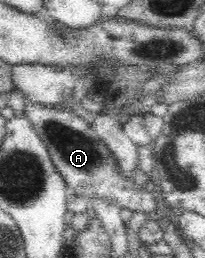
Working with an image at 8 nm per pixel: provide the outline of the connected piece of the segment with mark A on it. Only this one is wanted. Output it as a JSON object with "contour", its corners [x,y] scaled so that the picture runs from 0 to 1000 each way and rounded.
{"contour":[[[132,391],[117,395],[117,453],[185,516],[229,566],[254,624],[322,694],[332,725],[380,760],[420,767],[488,756],[507,771],[556,771],[595,806],[712,822],[737,841],[780,822],[771,783],[751,779],[751,748],[673,725],[644,698],[615,698],[571,674],[561,612],[546,612],[527,570],[488,543],[444,481],[341,426],[273,426],[273,419]]]}

